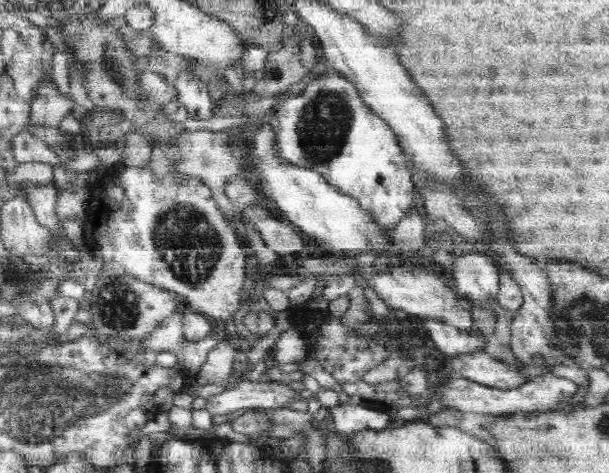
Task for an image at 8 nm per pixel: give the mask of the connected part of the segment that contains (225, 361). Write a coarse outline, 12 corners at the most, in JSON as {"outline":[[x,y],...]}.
{"outline":[[227,341],[208,352],[199,380],[224,384],[233,372],[236,351]]}

